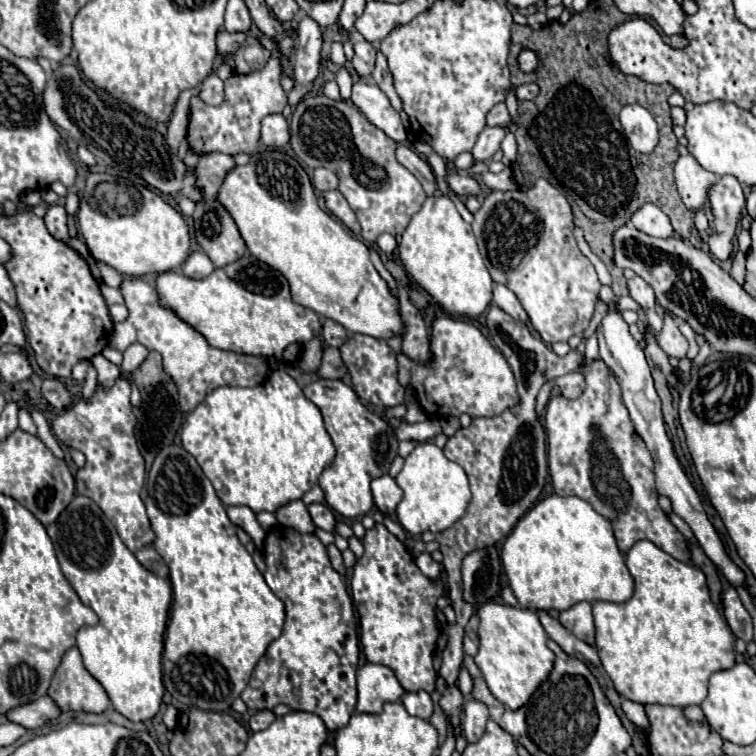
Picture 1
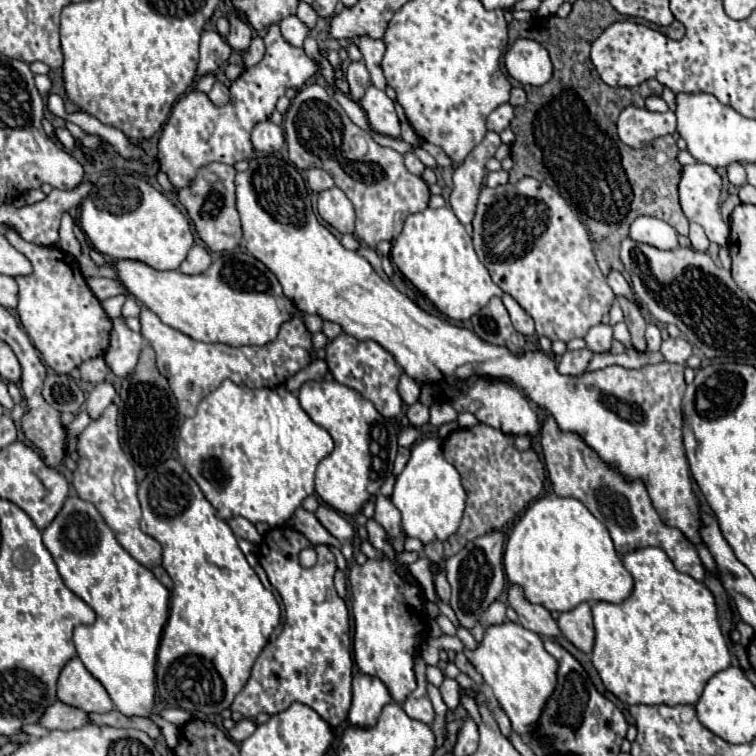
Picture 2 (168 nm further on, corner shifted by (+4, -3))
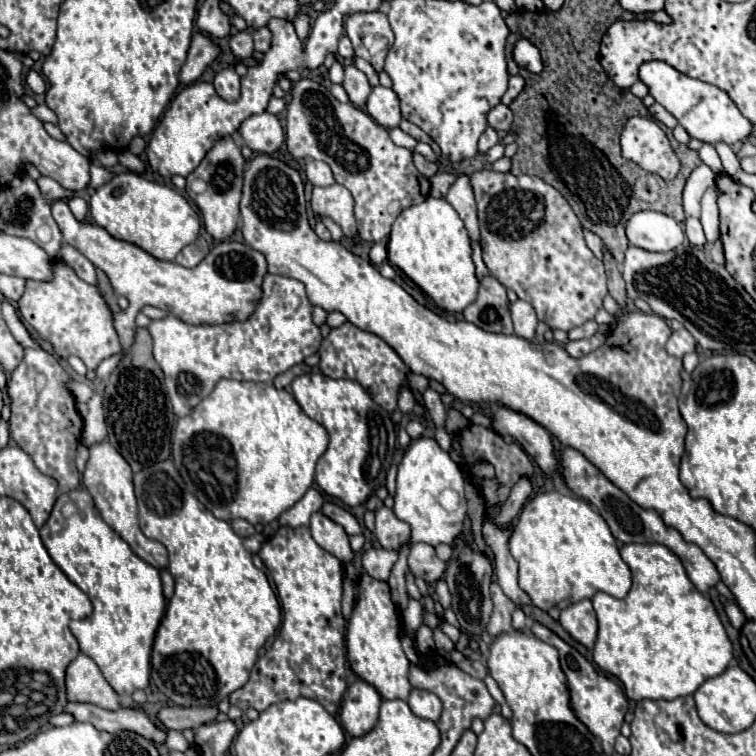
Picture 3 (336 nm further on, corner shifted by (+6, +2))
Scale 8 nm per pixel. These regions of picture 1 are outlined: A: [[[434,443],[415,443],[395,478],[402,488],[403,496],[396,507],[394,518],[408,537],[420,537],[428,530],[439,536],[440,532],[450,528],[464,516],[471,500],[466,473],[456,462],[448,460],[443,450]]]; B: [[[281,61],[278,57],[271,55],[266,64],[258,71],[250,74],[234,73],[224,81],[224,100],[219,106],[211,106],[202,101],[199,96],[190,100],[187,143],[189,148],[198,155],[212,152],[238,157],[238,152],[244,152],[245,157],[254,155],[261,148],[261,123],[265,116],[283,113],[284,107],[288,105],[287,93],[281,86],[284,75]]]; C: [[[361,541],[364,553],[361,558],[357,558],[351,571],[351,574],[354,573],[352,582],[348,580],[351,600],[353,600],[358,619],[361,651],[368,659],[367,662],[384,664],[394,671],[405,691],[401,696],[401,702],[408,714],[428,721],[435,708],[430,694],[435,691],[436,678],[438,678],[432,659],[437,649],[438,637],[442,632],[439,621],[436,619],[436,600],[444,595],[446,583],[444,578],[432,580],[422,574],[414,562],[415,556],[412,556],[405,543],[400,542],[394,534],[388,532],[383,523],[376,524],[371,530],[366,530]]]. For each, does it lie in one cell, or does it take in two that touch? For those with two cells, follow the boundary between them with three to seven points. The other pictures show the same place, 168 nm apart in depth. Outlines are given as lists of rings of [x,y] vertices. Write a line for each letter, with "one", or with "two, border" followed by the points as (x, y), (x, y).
A: one
B: one
C: two, border (405, 692), (423, 689), (429, 694)

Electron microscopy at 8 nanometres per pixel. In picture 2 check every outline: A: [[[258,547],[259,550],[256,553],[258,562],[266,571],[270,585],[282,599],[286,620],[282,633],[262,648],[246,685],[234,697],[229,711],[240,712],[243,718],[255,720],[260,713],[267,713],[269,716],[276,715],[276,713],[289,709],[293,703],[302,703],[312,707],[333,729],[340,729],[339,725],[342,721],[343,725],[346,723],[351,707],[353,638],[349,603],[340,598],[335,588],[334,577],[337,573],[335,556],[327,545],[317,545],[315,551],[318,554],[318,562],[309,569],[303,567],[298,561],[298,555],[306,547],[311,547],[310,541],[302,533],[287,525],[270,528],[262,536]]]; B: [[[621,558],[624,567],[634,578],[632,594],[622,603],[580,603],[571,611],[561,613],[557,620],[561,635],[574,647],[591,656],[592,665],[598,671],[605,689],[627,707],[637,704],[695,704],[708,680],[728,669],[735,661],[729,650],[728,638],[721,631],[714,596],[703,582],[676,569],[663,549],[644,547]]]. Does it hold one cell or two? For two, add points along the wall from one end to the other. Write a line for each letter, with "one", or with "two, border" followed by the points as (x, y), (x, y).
A: one
B: two, border (591, 604), (591, 621), (594, 627), (594, 642), (591, 647), (591, 655)

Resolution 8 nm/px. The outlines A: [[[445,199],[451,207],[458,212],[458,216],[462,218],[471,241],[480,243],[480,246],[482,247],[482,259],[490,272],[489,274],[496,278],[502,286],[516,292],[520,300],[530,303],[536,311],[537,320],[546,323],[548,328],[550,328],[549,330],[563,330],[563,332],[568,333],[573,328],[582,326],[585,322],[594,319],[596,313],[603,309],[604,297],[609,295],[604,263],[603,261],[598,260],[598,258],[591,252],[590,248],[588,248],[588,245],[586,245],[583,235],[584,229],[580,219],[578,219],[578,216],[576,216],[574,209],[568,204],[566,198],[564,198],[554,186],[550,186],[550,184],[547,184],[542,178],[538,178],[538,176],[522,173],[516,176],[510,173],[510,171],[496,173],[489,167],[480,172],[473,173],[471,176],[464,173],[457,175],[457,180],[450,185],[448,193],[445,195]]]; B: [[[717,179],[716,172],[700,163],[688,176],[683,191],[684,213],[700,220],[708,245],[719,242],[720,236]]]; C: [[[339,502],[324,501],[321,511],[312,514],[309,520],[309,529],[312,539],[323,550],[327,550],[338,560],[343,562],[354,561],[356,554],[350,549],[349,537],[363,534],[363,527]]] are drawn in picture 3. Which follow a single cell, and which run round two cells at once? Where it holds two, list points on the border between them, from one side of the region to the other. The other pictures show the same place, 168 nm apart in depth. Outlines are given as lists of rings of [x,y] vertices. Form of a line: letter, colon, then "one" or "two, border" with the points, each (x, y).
A: two, border (470, 176), (469, 182), (476, 205), (478, 242)
B: two, border (715, 185), (711, 185), (700, 199), (699, 218)
C: two, border (321, 510), (326, 516), (335, 521), (348, 537)

